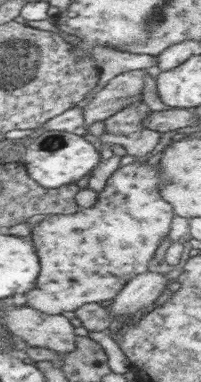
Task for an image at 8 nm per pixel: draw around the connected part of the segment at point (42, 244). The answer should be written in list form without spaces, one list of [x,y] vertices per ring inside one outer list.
[[[139,162],[139,164],[123,166],[122,168],[117,169],[113,176],[111,176],[111,179],[107,184],[107,188],[105,188],[101,194],[98,194],[97,202],[94,205],[86,209],[82,208],[79,212],[72,215],[48,215],[42,221],[34,224],[31,227],[29,237],[36,245],[41,270],[39,270],[38,285],[35,286],[35,290],[24,294],[26,301],[23,305],[32,306],[37,310],[46,312],[50,315],[58,315],[61,314],[61,312],[65,312],[65,310],[74,311],[83,307],[84,304],[100,303],[105,302],[105,300],[115,299],[116,296],[124,290],[126,284],[130,280],[133,280],[136,276],[145,274],[147,271],[151,270],[151,260],[153,260],[153,256],[155,256],[155,252],[157,252],[159,244],[161,244],[161,242],[167,238],[167,234],[171,232],[171,224],[173,224],[173,218],[175,218],[176,215],[173,205],[171,203],[167,203],[167,200],[164,200],[163,196],[161,196],[161,190],[159,190],[161,189],[161,173],[161,166],[158,164],[153,166],[153,164],[147,164],[147,162]]]

